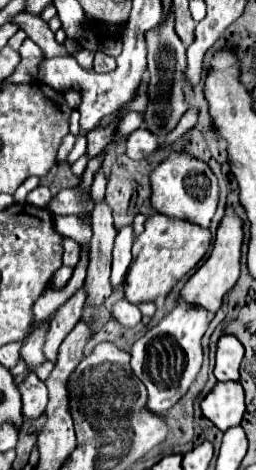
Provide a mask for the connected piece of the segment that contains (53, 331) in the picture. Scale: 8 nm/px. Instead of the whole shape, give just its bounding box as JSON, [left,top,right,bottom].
[43,289,85,363]

